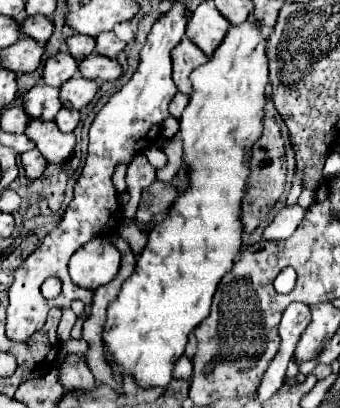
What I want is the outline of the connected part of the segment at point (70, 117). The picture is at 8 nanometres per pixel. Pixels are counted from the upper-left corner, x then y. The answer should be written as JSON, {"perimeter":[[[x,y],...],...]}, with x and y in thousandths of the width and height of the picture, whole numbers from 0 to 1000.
{"perimeter":[[[179,265],[162,284],[162,299],[174,309],[179,324],[215,324],[221,309],[232,304],[232,275],[226,270],[197,270],[197,265]]]}

